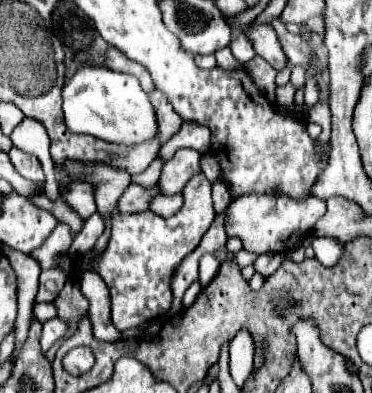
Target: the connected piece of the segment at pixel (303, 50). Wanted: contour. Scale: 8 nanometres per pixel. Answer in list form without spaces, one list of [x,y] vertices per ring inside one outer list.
[[[280,18],[272,20],[270,26],[276,30],[278,40],[280,40],[280,44],[282,44],[282,50],[284,50],[288,62],[290,62],[290,64],[302,64],[302,66],[306,68],[306,66],[308,66],[308,60],[310,60],[310,50],[308,50],[308,46],[306,46],[306,42],[302,42],[300,36],[290,34],[290,32],[286,30],[286,26],[282,24]]]

